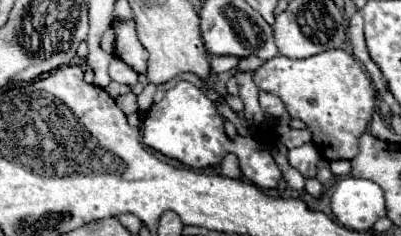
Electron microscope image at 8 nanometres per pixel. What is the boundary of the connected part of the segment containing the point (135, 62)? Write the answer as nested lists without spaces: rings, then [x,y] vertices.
[[[115,23],[115,33],[117,33],[117,43],[115,43],[115,55],[121,57],[129,67],[133,67],[137,73],[145,73],[147,67],[147,51],[141,47],[137,33],[135,33],[135,23]]]

